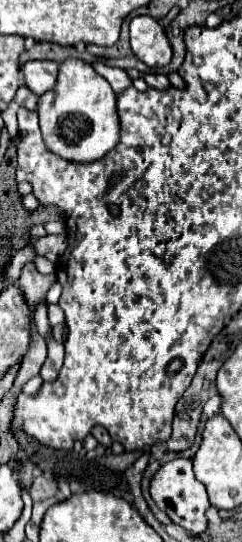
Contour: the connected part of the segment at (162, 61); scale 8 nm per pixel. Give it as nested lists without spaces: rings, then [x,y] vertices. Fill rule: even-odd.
[[[135,16],[129,24],[133,54],[151,68],[167,66],[171,60],[171,46],[157,20],[151,16]]]

